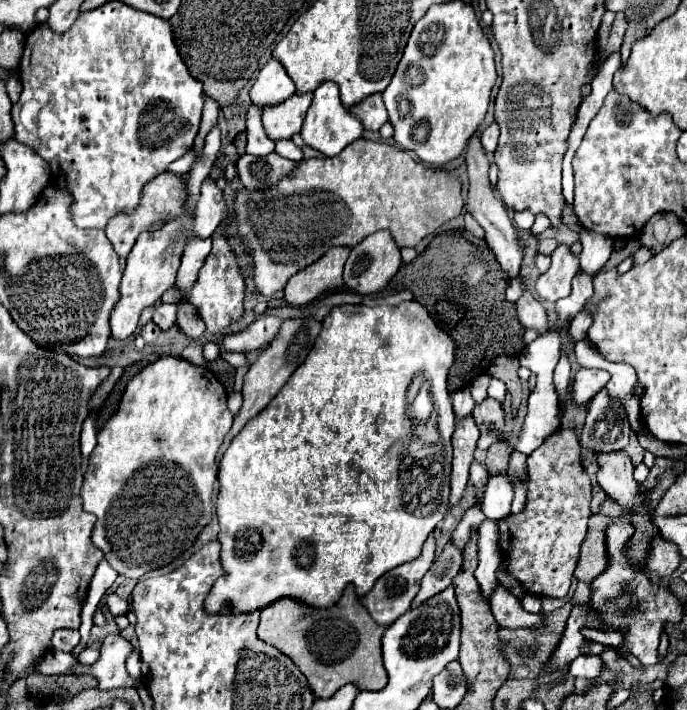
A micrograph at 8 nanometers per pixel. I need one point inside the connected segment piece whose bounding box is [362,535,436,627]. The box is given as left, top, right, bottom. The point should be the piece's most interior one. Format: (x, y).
(391, 596)

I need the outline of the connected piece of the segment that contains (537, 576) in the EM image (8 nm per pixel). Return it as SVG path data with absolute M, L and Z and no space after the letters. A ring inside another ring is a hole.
M558 429L556 435L550 435L532 455L528 455L528 501L526 501L526 507L518 513L518 515L508 515L504 519L500 519L500 549L504 551L504 555L508 557L508 571L526 587L528 593L534 593L534 595L548 595L548 597L566 597L568 589L570 589L570 579L572 579L572 573L576 569L576 561L580 557L580 543L584 541L586 537L586 531L588 531L588 519L592 515L590 511L590 479L580 463L580 447L578 447L578 435L574 433L574 429Z

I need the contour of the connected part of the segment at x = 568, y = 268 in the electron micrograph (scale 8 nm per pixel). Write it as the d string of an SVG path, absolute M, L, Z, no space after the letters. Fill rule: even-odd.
M558 245L552 253L552 265L536 279L534 293L540 301L558 301L570 295L570 281L580 271L578 257L570 253L566 245Z

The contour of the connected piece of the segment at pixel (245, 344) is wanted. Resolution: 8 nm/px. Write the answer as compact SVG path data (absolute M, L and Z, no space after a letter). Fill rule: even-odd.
M260 315L248 329L240 333L230 333L230 347L224 347L230 353L250 353L264 349L280 329L280 319L270 315Z

